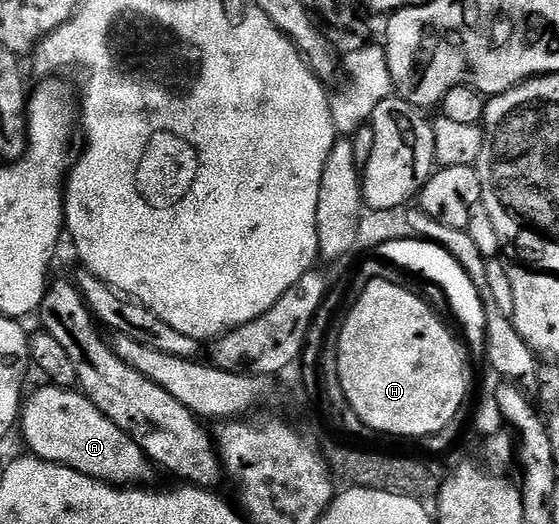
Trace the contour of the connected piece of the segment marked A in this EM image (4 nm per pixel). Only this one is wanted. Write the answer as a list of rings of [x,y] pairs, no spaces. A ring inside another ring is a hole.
[[[47,384],[46,389],[38,389],[34,394],[25,398],[24,404],[20,410],[20,430],[22,437],[26,440],[26,445],[33,456],[41,461],[51,465],[66,465],[69,469],[80,471],[97,481],[104,481],[108,485],[117,485],[119,487],[138,487],[149,479],[153,473],[156,473],[155,466],[147,457],[144,450],[137,445],[134,440],[112,419],[104,415],[90,400],[86,398],[85,393],[75,391],[74,389],[60,389],[56,385]]]

